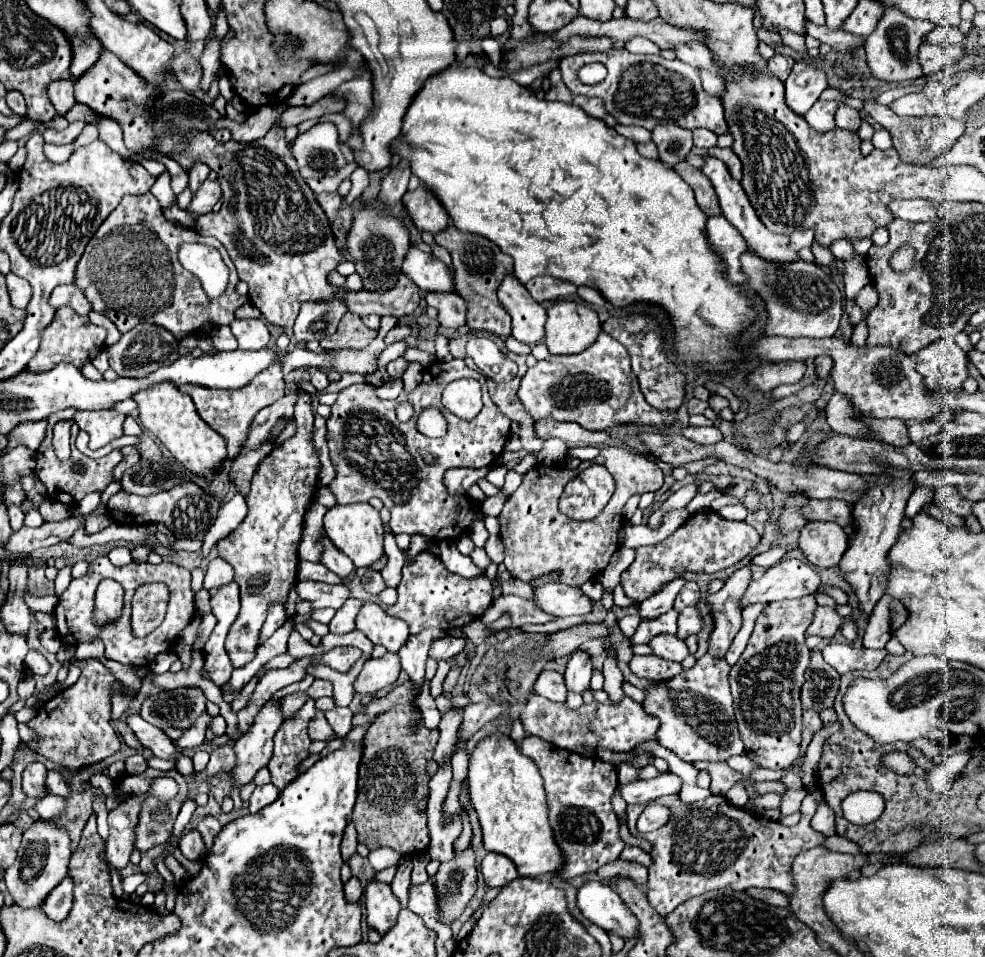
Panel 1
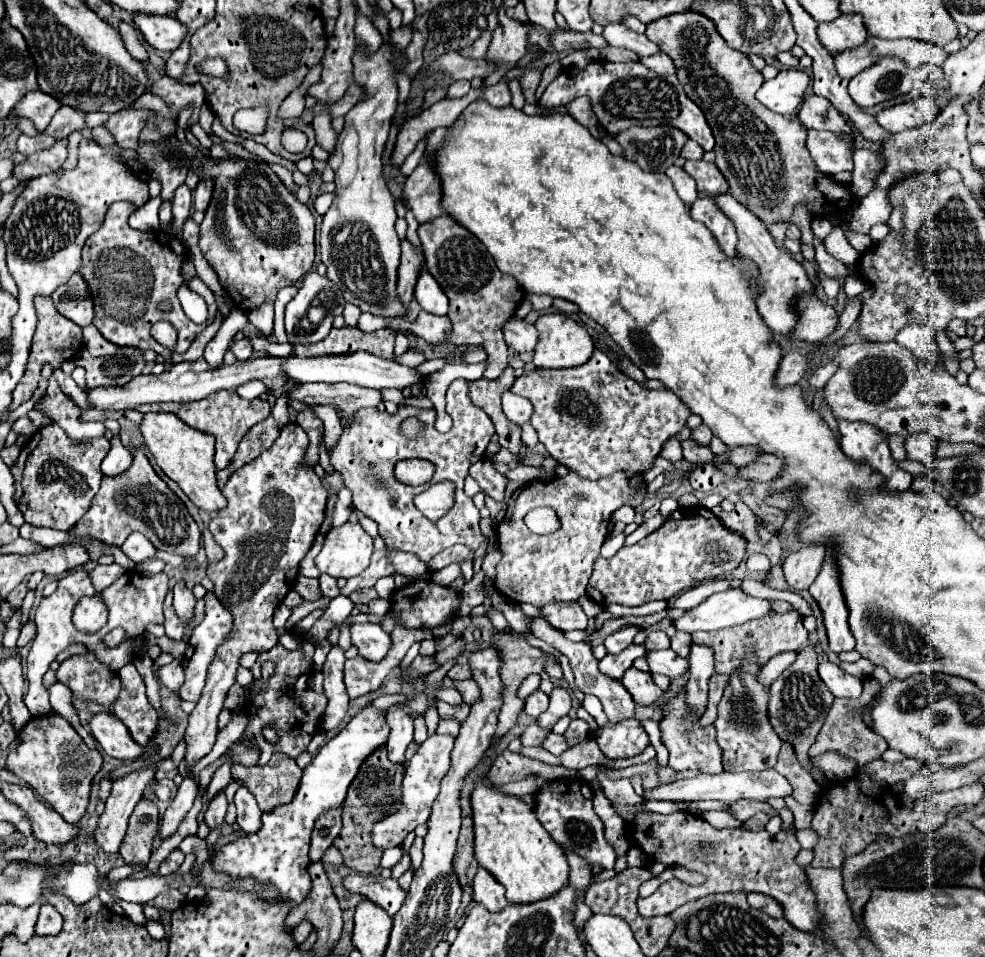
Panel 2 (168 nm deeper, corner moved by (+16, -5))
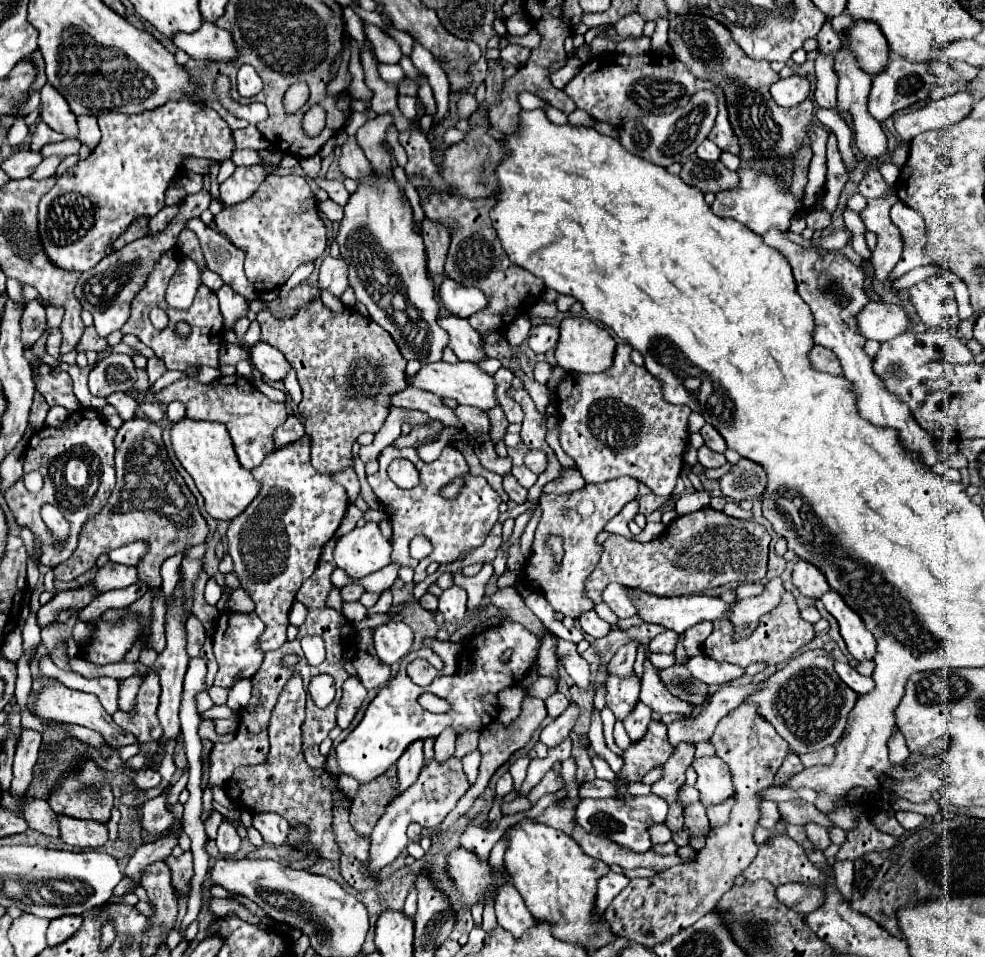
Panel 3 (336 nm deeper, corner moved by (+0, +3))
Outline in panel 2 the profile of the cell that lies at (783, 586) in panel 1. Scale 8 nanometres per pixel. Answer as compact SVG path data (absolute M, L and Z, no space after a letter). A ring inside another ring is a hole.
M728 589L710 595L700 605L688 609L682 617L672 619L678 631L718 631L724 627L740 625L770 611L768 599L754 599L742 589Z

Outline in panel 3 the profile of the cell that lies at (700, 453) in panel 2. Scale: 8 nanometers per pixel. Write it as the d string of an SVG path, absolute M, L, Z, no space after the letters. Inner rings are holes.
M702 445L700 449L698 449L698 461L704 465L704 467L720 467L720 465L724 465L726 463L726 457L722 455L722 453L716 453L716 451L712 451L710 447L706 447L706 445Z

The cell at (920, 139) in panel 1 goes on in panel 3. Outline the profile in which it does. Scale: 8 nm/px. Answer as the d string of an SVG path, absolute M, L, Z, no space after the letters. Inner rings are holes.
M826 21L822 25L822 29L816 35L816 41L818 41L818 51L824 51L824 55L828 55L834 61L836 59L836 51L840 51L840 39L832 31L832 23L830 21Z

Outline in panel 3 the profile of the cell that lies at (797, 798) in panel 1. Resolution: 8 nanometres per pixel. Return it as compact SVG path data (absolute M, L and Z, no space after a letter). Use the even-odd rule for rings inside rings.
M806 823L804 825L804 829L806 829L806 835L808 835L808 839L812 841L812 845L816 847L816 849L826 849L828 845L830 845L830 837L828 837L828 831L824 829L824 827L820 827L818 823Z

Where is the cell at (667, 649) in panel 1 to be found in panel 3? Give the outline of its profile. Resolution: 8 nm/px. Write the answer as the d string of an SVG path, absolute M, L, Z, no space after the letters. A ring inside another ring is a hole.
M696 655L690 657L686 661L688 671L692 673L692 677L710 683L710 685L718 685L718 683L728 683L734 679L740 679L744 675L744 669L738 665L730 665L730 663L718 663L714 659L708 659L706 655Z

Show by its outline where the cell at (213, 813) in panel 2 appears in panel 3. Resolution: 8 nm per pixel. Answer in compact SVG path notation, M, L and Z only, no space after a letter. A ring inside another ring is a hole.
M224 817L222 819L222 825L220 825L218 837L216 837L216 845L218 845L222 857L234 855L240 849L240 835L236 833L234 821L230 817Z

